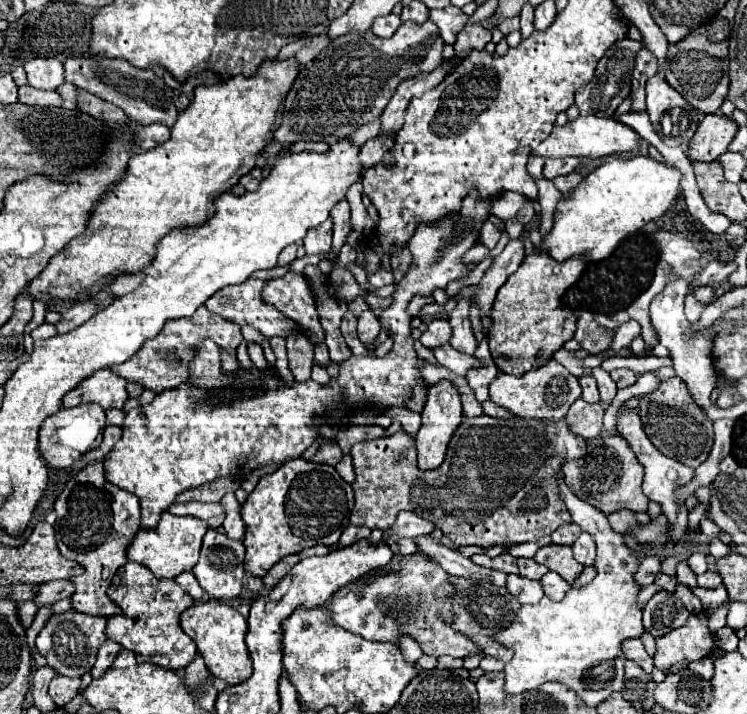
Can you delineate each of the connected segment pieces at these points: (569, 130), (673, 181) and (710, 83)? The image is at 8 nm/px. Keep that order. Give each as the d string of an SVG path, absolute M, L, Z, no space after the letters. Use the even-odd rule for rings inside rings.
M578 117L572 123L566 123L564 127L554 125L550 137L538 145L538 149L532 155L538 157L590 157L598 159L604 155L614 153L628 153L640 147L640 135L634 133L628 125L622 125L616 119L604 119L604 117Z
M652 157L612 159L580 181L576 189L564 195L556 205L554 223L536 251L544 251L556 261L584 257L586 261L602 261L610 257L616 245L636 233L644 223L662 217L674 203L680 189L680 171L658 163Z
M724 17L698 27L678 43L668 43L668 67L664 79L684 97L688 103L704 113L716 113L728 93L728 37L730 25Z

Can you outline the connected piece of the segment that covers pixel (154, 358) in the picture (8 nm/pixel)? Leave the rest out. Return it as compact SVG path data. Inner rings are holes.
M204 305L200 309L196 309L196 313L192 317L184 317L184 319L172 319L166 321L164 329L154 337L148 339L140 351L136 355L132 355L126 363L122 365L112 365L110 371L114 371L116 375L124 377L126 381L134 381L140 383L144 389L150 389L154 393L162 393L164 389L176 389L182 383L188 381L190 371L188 371L188 363L192 361L194 349L204 341L204 339L212 339L220 349L222 349L222 371L224 373L236 373L240 369L238 359L236 359L236 349L242 343L242 331L238 323L228 321L222 315L216 315L212 311L208 311Z

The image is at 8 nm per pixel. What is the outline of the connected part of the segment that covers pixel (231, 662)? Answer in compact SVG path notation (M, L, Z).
M208 599L204 603L196 603L192 609L186 609L180 617L180 625L184 633L196 643L196 649L202 655L212 677L218 677L228 685L238 685L252 675L252 661L244 643L246 619L236 609L216 599Z

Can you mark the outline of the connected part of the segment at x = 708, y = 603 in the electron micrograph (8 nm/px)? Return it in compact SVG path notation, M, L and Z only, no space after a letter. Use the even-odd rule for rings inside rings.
M718 585L716 589L702 589L702 587L698 587L698 589L694 589L692 593L702 601L702 605L704 605L704 611L706 611L706 613L716 611L716 609L718 609L718 605L724 605L724 603L728 603L728 601L730 601L724 585Z

